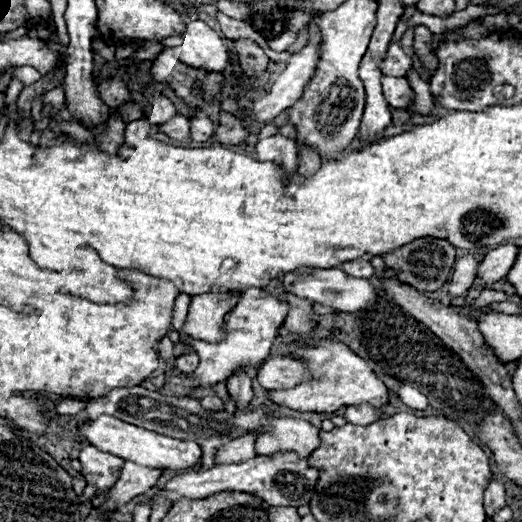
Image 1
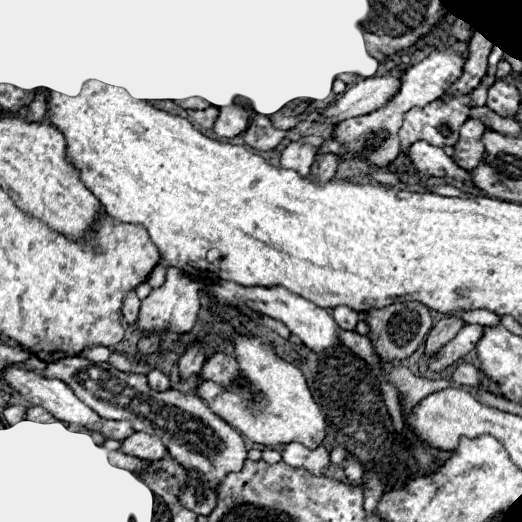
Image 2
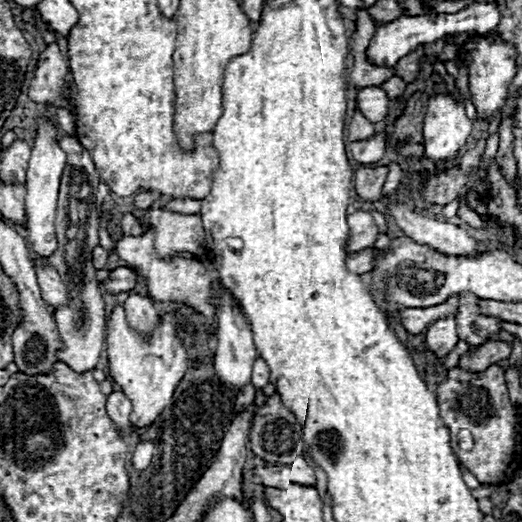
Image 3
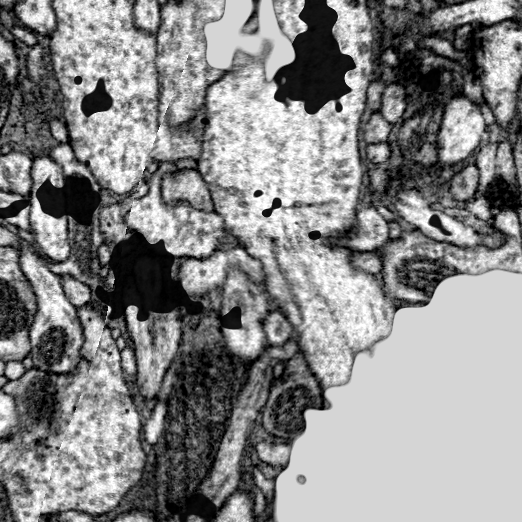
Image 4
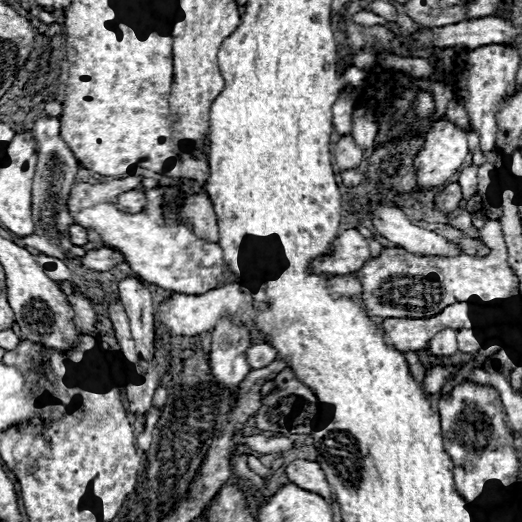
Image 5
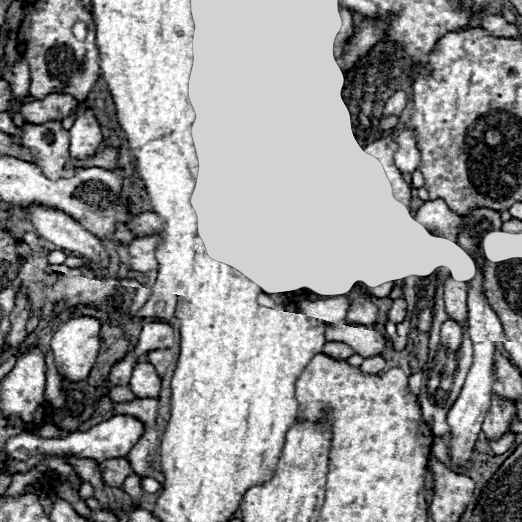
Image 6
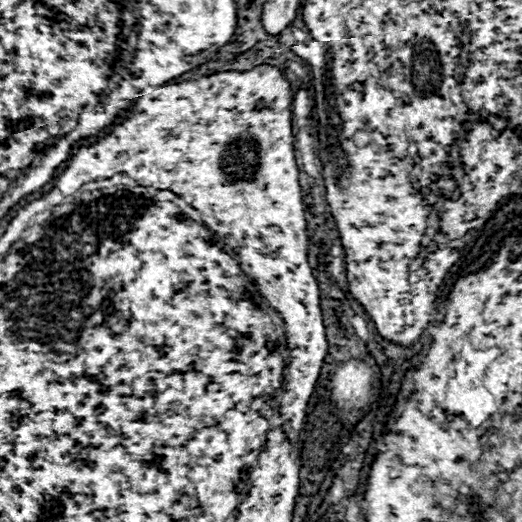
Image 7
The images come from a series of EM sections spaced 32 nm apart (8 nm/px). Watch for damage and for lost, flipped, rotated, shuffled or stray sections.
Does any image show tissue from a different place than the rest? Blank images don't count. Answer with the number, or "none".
7

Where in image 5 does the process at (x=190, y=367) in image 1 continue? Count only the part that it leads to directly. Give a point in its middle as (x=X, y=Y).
(x=133, y=201)

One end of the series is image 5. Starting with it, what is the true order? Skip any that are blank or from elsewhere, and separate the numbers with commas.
5, 4, 1, 3, 6, 2

